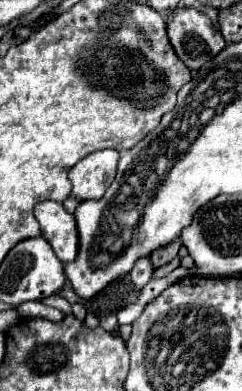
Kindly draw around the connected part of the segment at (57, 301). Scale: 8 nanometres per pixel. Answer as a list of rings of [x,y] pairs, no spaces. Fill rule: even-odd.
[[[53,294],[53,296],[49,296],[49,298],[43,298],[41,300],[45,306],[53,306],[53,308],[59,308],[61,312],[65,312],[65,314],[69,314],[71,312],[71,304],[65,300],[65,298],[61,298],[61,296],[57,296],[57,294]]]

